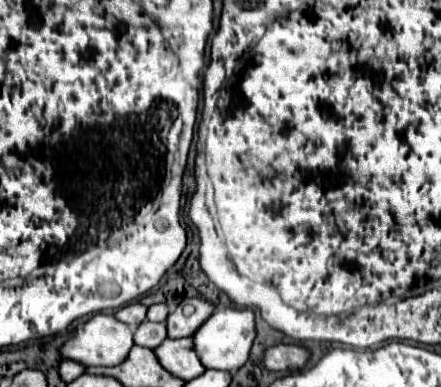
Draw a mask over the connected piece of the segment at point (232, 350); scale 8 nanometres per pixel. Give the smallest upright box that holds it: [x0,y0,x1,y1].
[194,307,256,371]

